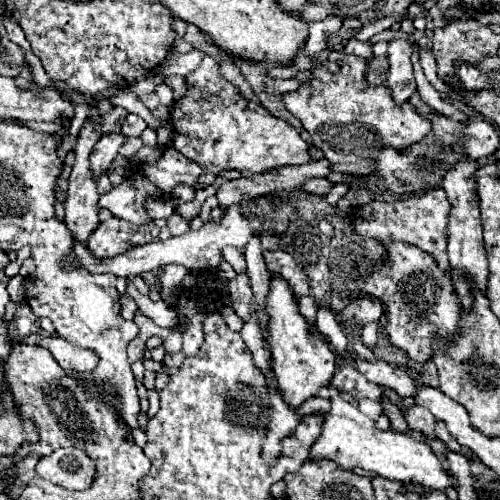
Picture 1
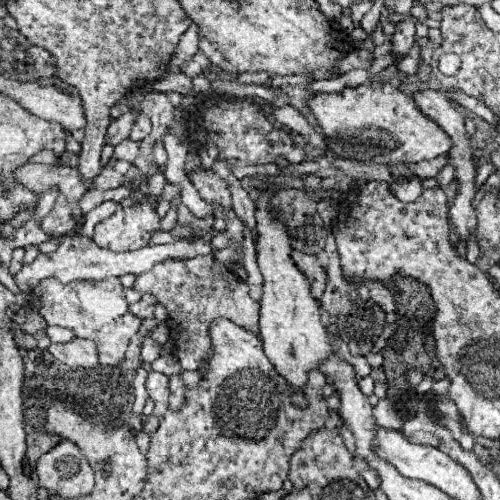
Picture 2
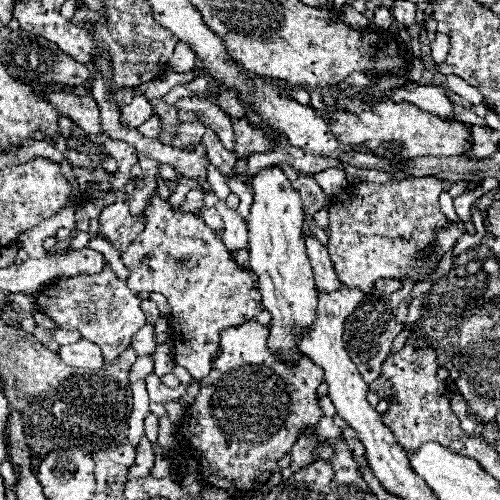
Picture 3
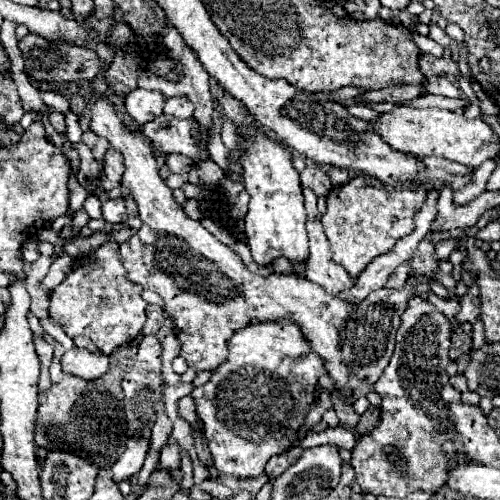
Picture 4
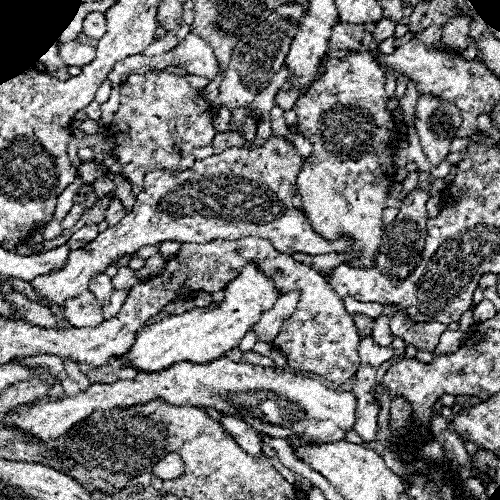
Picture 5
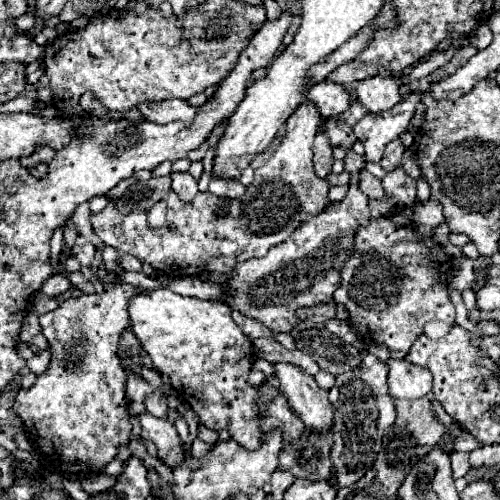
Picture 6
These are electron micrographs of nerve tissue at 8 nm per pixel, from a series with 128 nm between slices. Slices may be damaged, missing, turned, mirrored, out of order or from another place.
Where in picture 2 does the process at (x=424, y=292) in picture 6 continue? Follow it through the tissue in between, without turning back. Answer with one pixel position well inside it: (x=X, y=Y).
(x=103, y=316)

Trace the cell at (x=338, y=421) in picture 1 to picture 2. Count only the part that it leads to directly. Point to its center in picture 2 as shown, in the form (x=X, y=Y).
(x=420, y=463)

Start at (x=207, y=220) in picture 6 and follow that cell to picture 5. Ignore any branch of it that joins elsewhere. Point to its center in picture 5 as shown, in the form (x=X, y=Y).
(x=320, y=337)

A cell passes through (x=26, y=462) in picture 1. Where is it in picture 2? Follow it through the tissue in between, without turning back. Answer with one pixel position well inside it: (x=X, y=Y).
(x=106, y=395)

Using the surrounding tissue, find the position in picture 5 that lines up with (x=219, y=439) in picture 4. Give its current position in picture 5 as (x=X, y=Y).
(x=339, y=81)

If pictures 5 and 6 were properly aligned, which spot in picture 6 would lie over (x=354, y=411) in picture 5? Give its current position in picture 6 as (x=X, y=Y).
(x=68, y=186)

